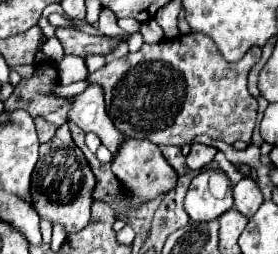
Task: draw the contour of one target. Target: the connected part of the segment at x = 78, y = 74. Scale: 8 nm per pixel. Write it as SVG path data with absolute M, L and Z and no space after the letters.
M65 56L61 60L61 64L57 66L57 76L59 76L59 84L63 84L63 86L85 80L87 68L83 66L83 58L81 56Z

